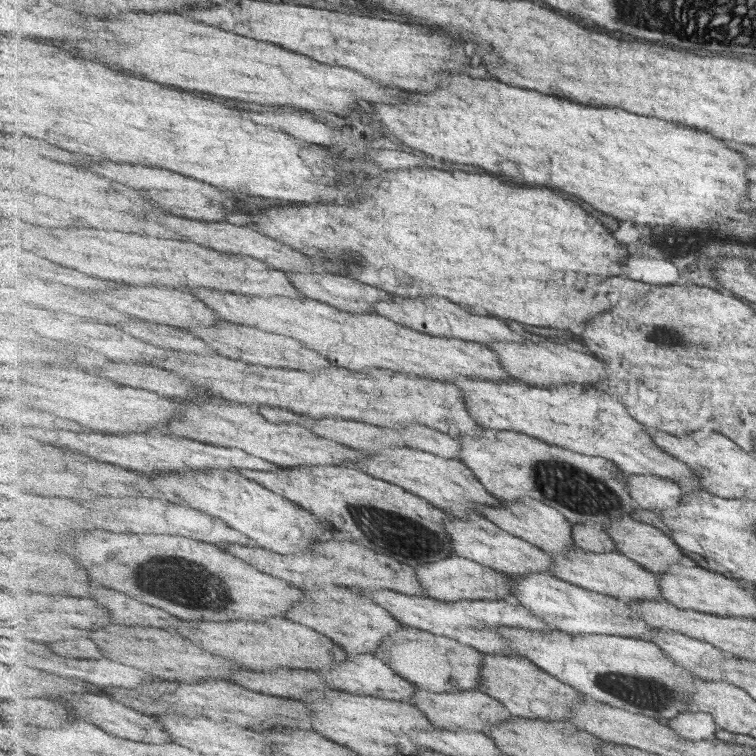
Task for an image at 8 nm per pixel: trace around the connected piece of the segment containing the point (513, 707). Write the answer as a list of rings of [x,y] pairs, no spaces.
[[[485,653],[485,656],[482,662],[482,679],[477,689],[500,700],[513,716],[555,721],[571,720],[572,708],[587,697],[580,690],[543,671],[527,657],[489,653]]]

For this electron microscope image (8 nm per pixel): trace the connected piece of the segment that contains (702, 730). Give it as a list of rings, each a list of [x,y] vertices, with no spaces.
[[[687,710],[675,718],[667,719],[667,725],[686,739],[694,742],[712,738],[717,732],[718,724],[709,713]]]

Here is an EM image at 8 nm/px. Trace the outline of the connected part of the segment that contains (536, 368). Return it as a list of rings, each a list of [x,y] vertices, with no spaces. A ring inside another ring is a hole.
[[[495,342],[487,344],[493,352],[499,354],[501,366],[511,373],[513,378],[537,387],[561,386],[561,384],[585,384],[585,378],[591,376],[591,384],[609,376],[609,366],[589,354],[573,352],[569,346],[551,344],[551,342]]]

